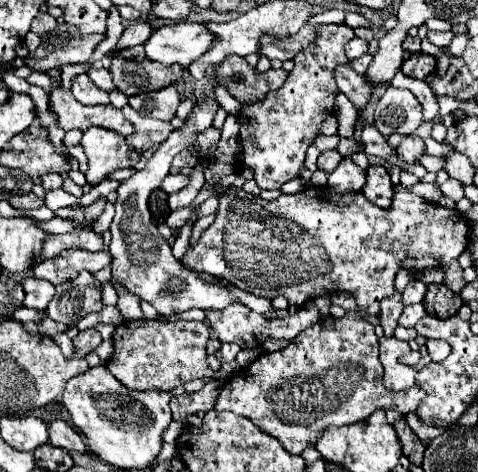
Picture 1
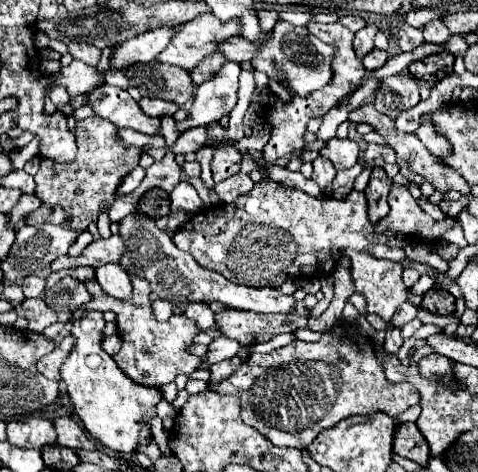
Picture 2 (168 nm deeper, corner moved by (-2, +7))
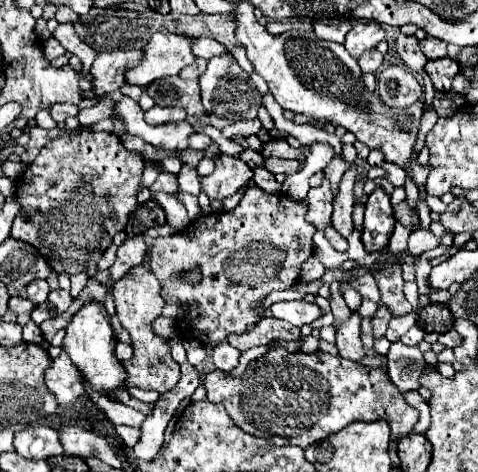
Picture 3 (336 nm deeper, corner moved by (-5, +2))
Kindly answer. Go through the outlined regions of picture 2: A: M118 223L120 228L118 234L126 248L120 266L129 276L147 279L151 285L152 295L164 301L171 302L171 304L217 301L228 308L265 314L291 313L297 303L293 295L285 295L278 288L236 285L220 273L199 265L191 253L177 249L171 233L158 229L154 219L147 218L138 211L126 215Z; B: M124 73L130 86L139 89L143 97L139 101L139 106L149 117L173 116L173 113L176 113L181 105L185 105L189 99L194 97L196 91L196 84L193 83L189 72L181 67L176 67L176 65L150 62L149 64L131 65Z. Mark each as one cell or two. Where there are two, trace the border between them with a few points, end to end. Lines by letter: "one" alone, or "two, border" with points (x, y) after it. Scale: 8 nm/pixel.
A: one
B: two, border (143, 98), (145, 96), (162, 98), (164, 100), (171, 100), (179, 106)

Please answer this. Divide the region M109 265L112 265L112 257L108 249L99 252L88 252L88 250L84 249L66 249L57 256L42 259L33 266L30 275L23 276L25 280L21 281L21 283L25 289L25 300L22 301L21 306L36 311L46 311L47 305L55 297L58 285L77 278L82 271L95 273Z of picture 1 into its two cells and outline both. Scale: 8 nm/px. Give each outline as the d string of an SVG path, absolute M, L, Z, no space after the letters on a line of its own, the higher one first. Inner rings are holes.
M66 249L52 258L42 259L33 266L31 276L47 280L55 287L77 278L80 272L98 272L112 265L108 249L99 252L88 252L84 249Z
M31 275L23 277L25 280L21 283L25 289L25 300L22 301L21 306L36 311L46 311L47 305L55 297L56 287L47 280L34 278Z

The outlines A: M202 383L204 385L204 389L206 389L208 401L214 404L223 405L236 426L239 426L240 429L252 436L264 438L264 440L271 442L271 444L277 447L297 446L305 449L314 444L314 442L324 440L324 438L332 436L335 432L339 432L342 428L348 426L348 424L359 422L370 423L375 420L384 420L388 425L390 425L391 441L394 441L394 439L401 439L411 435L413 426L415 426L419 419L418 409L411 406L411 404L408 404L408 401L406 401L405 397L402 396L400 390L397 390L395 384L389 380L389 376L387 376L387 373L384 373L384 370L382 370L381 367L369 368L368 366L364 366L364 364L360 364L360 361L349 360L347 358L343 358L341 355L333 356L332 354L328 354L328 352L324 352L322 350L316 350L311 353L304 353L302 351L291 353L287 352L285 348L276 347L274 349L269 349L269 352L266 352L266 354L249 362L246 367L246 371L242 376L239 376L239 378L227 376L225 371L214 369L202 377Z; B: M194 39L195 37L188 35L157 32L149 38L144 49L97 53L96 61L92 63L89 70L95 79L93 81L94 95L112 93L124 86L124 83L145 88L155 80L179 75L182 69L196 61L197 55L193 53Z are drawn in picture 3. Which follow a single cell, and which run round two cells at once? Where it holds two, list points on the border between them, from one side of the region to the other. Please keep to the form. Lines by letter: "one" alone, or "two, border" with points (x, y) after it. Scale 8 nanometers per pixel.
A: one
B: two, border (144, 49), (142, 60), (126, 72), (127, 82)

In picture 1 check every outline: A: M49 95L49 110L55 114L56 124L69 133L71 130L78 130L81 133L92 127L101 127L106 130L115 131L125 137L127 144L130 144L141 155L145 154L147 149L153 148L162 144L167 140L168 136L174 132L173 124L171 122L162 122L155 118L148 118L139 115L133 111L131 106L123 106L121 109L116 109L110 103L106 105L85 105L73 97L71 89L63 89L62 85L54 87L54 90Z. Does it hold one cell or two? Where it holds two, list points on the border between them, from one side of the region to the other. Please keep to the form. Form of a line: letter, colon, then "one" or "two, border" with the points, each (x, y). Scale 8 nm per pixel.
A: two, border (120, 109), (133, 126), (133, 131), (125, 137)

